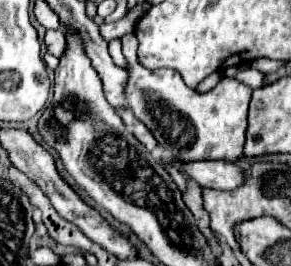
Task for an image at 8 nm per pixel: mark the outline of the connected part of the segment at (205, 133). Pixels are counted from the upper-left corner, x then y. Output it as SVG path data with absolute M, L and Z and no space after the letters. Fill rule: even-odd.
M133 34L123 36L123 56L127 58L127 84L125 102L141 120L157 144L171 150L177 160L237 160L243 154L247 108L251 100L251 88L223 78L213 90L197 92L189 88L175 70L149 70L137 58L137 38Z

